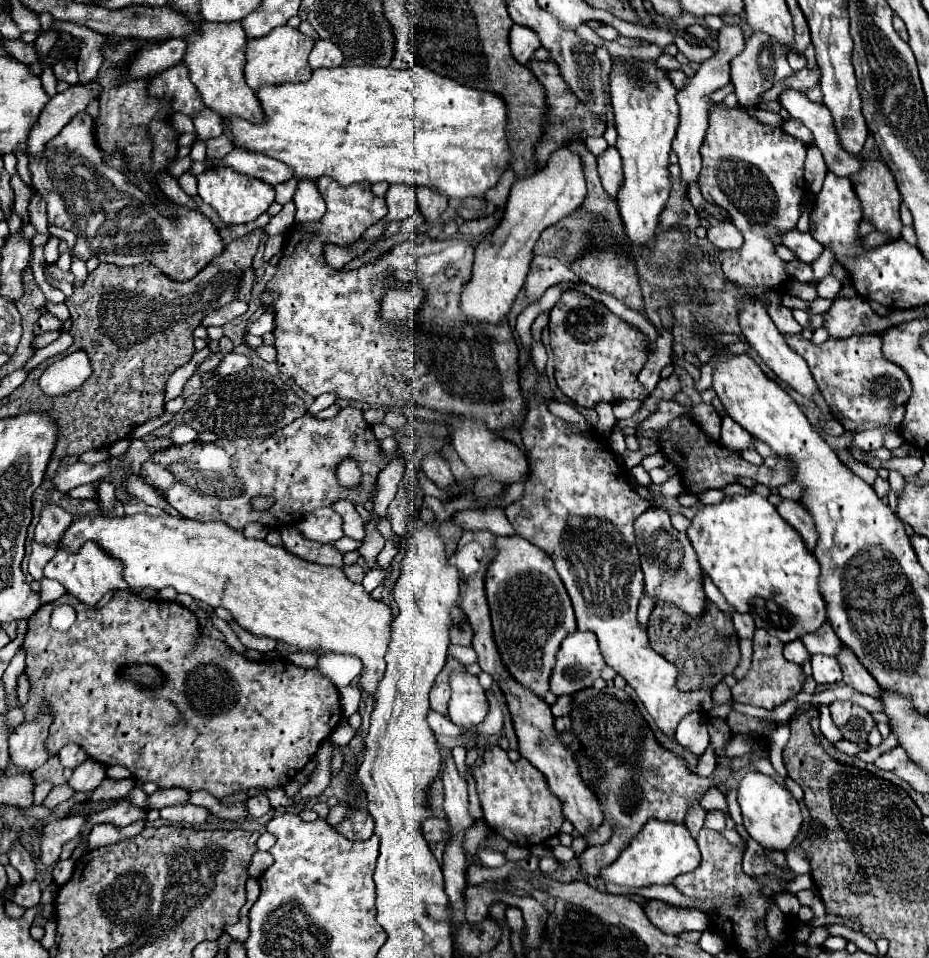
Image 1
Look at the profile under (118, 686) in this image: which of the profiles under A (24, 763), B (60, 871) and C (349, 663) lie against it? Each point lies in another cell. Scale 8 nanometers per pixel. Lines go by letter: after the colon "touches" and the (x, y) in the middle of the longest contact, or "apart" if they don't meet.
A: touches (47, 729)
B: apart
C: touches (327, 677)

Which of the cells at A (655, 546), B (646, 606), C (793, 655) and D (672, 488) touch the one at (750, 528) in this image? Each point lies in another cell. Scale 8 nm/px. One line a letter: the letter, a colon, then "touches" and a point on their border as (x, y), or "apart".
A: touches (694, 551)
B: apart
C: touches (792, 640)
D: apart

